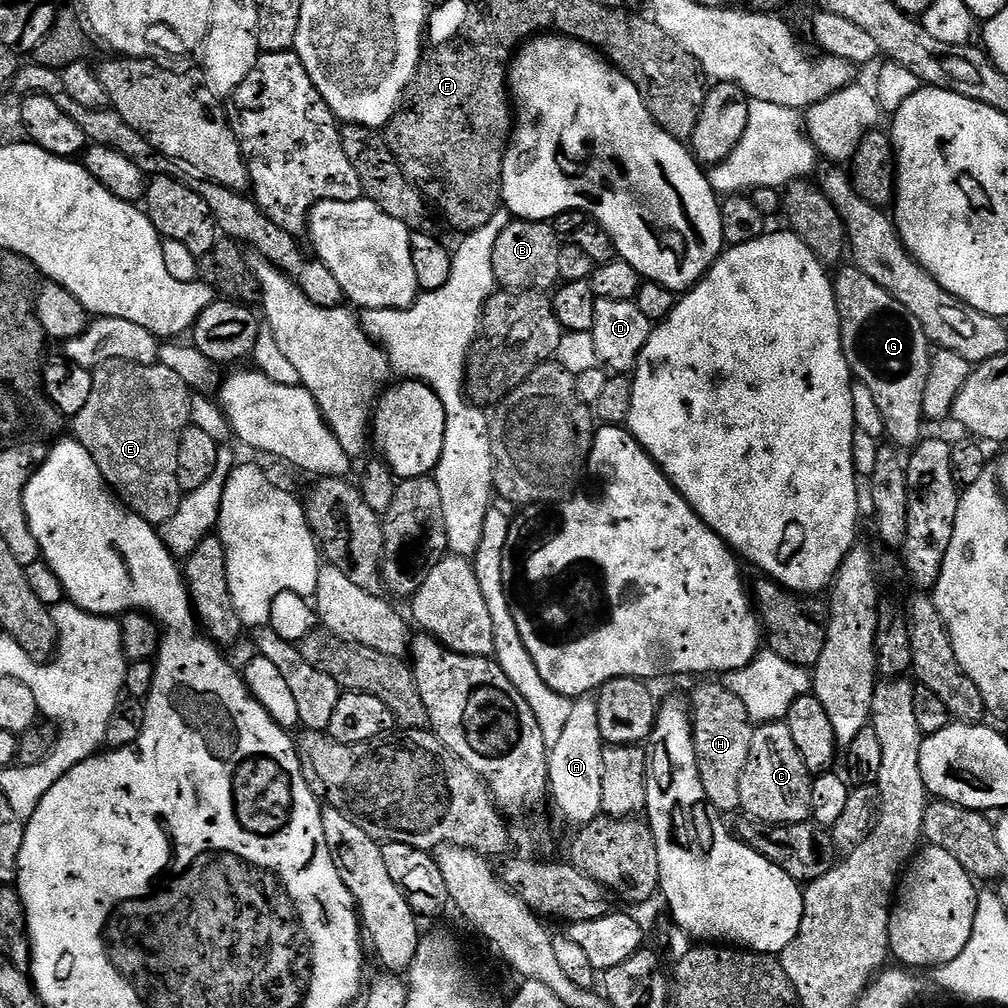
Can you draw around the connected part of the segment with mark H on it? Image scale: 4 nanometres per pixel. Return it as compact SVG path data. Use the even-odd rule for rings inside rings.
M727 683L700 684L690 695L690 711L692 713L692 741L698 758L698 774L702 778L702 790L706 790L706 798L721 814L729 814L740 808L739 782L750 755L750 742L754 721L746 714L746 706L728 689Z

